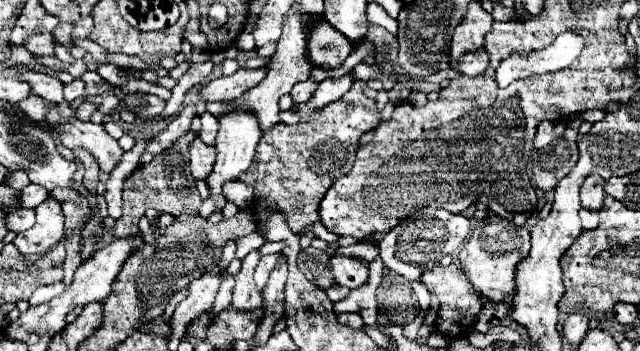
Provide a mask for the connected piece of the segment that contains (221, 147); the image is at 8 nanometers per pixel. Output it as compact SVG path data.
M236 111L236 115L224 115L224 119L220 119L220 129L216 137L216 163L212 173L206 177L210 199L216 199L216 211L222 211L226 205L226 199L222 193L224 183L236 181L252 165L254 151L260 137L262 137L262 131L256 127L256 119L252 119L252 115L240 115L240 111Z

